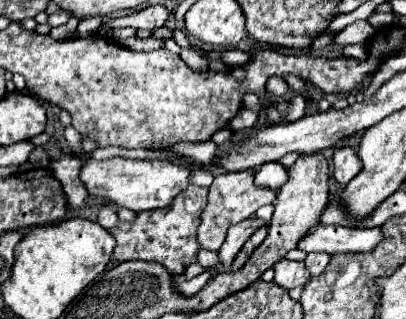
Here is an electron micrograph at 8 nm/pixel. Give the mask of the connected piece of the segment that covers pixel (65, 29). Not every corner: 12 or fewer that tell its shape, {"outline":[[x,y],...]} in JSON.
{"outline":[[70,18],[66,24],[50,30],[52,38],[64,40],[76,30],[78,20]]}

